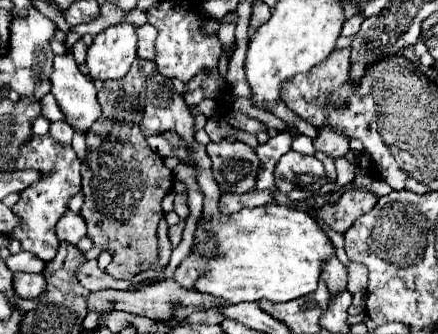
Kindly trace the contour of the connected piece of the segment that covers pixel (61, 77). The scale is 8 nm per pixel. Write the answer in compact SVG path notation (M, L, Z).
M71 53L55 57L55 71L51 75L51 93L55 95L61 111L65 113L65 121L79 135L85 135L91 129L91 125L101 117L101 105L97 101L97 91L93 83L77 69Z

